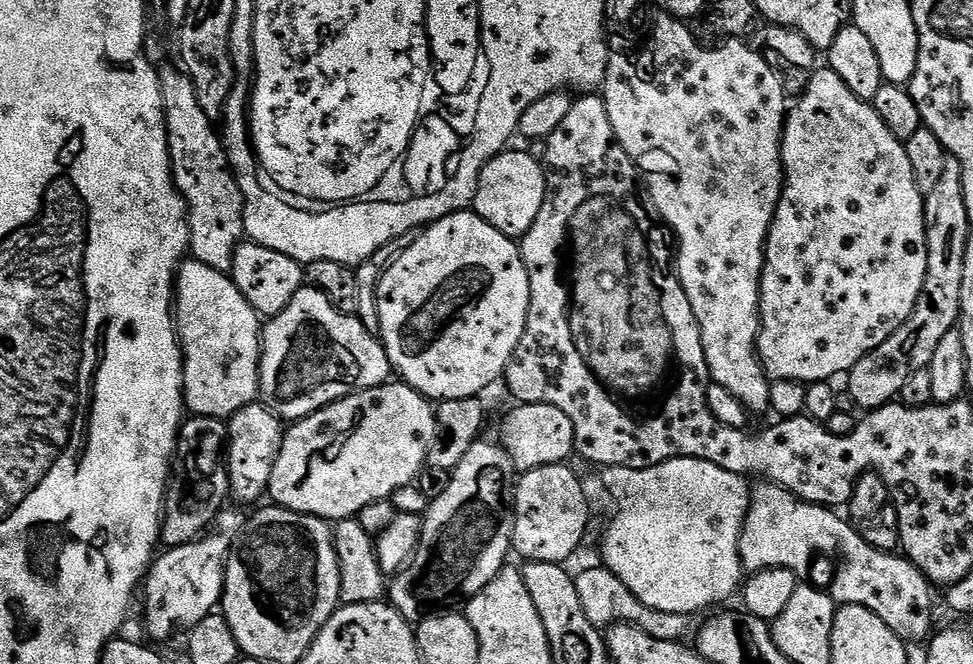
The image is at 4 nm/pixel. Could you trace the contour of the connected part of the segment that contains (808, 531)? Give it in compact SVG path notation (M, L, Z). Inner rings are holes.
M771 482L761 483L761 488L758 487L752 493L752 504L748 507L748 517L744 520L744 529L740 535L740 563L749 573L761 572L764 568L790 568L797 574L803 574L812 564L812 559L815 558L816 552L833 552L834 555L840 559L840 569L836 572L836 592L834 591L834 599L837 605L843 606L846 604L862 604L866 610L870 610L874 614L878 614L878 618L882 618L882 622L886 622L886 626L890 626L890 630L894 630L894 634L898 634L900 639L905 642L913 642L912 640L921 640L921 642L929 639L932 628L932 592L934 592L933 585L929 584L928 579L924 577L918 570L918 566L914 566L903 554L896 552L883 552L874 546L870 546L867 535L855 532L851 528L853 525L849 523L843 515L835 516L837 513L833 509L825 508L823 504L806 504L802 500L796 499L793 492L787 492L786 489L780 487L779 484Z

